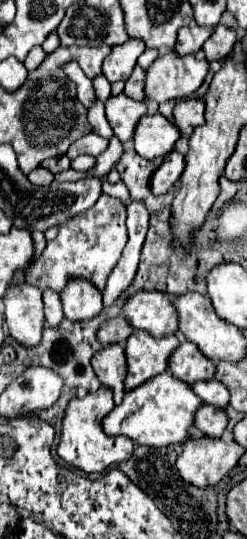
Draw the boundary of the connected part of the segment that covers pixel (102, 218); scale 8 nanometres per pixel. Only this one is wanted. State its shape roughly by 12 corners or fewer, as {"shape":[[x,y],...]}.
{"shape":[[102,194],[58,226],[26,282],[60,292],[104,290],[120,260],[126,208]]}

